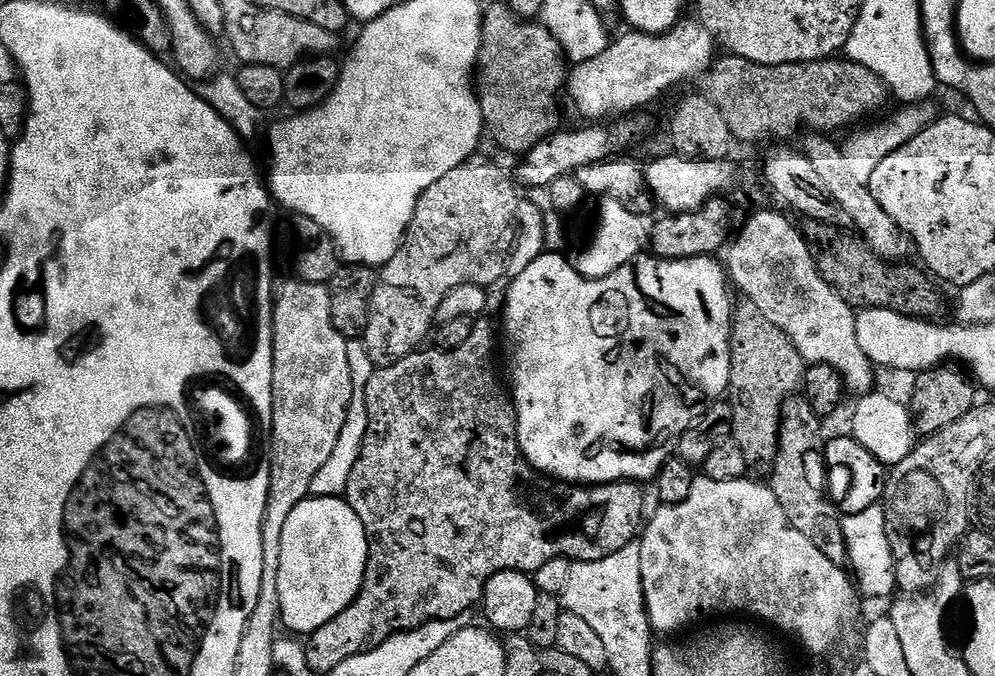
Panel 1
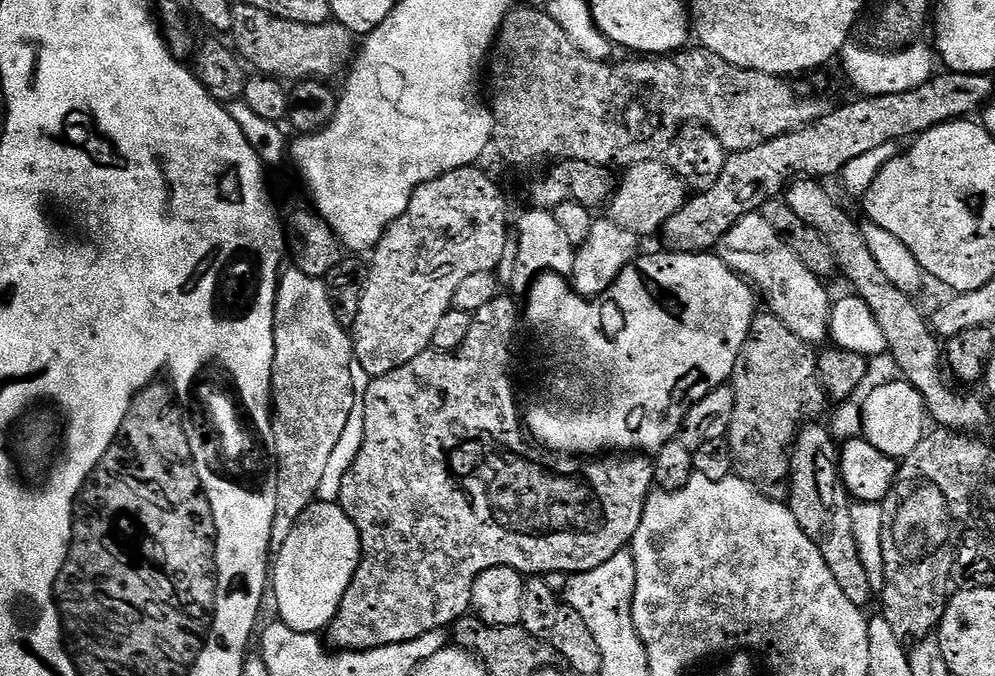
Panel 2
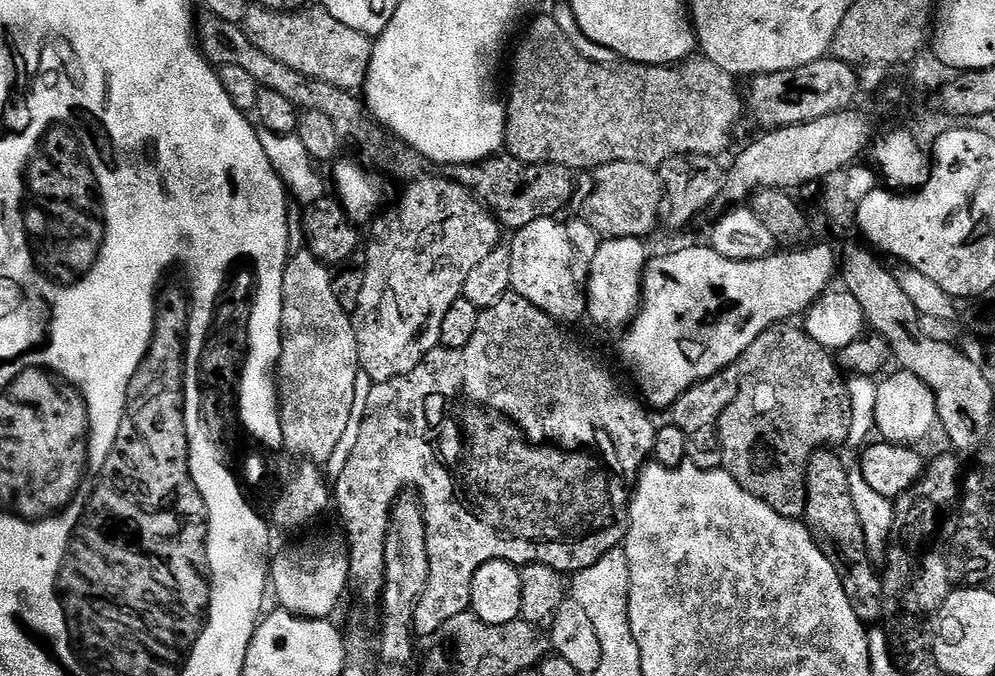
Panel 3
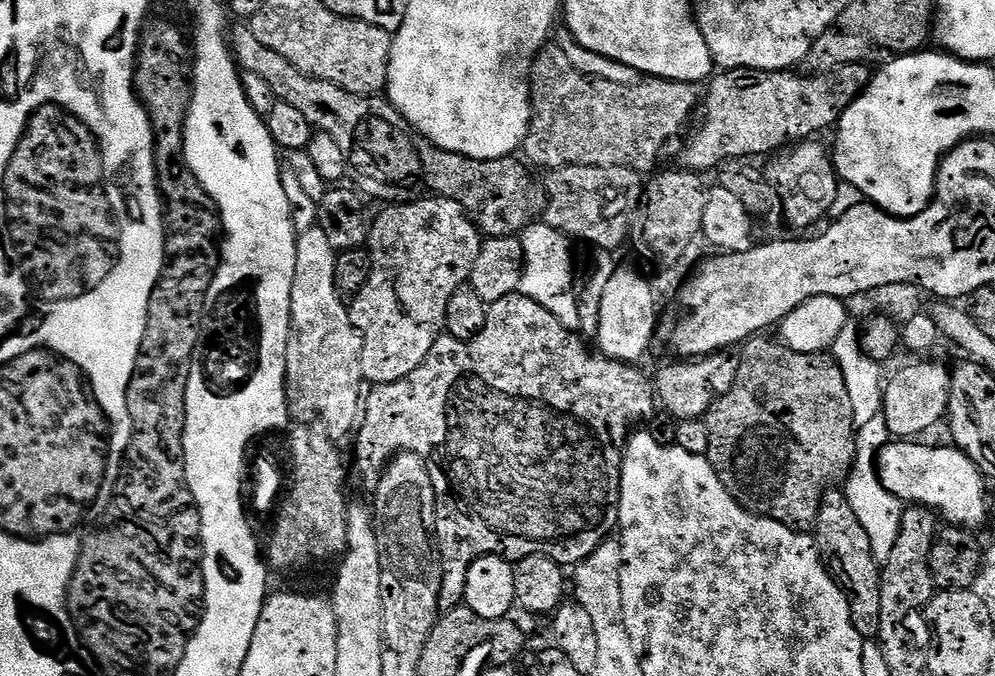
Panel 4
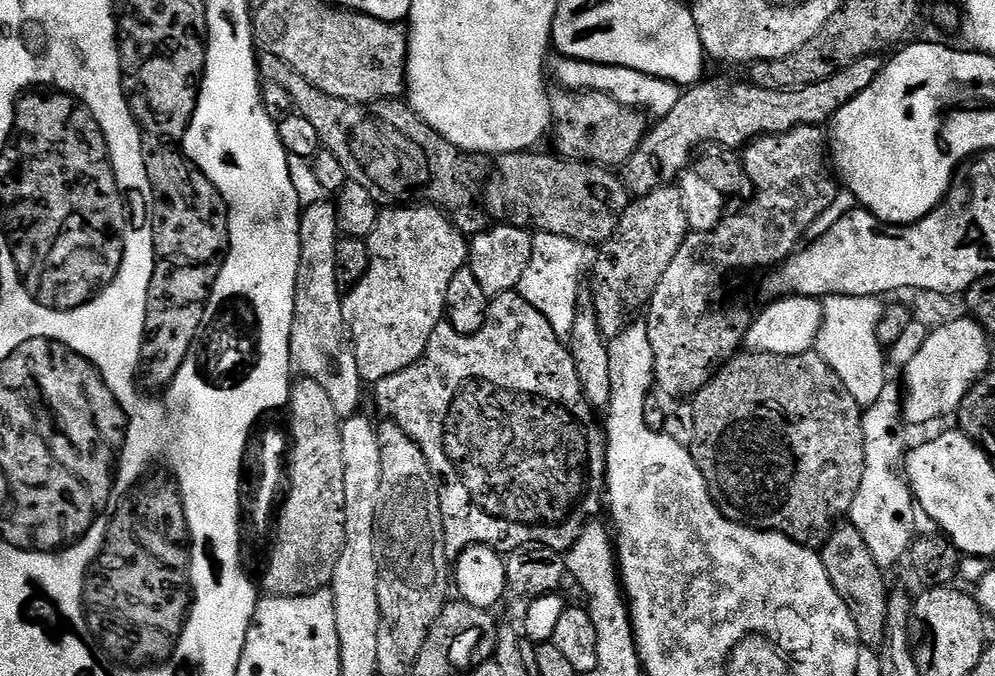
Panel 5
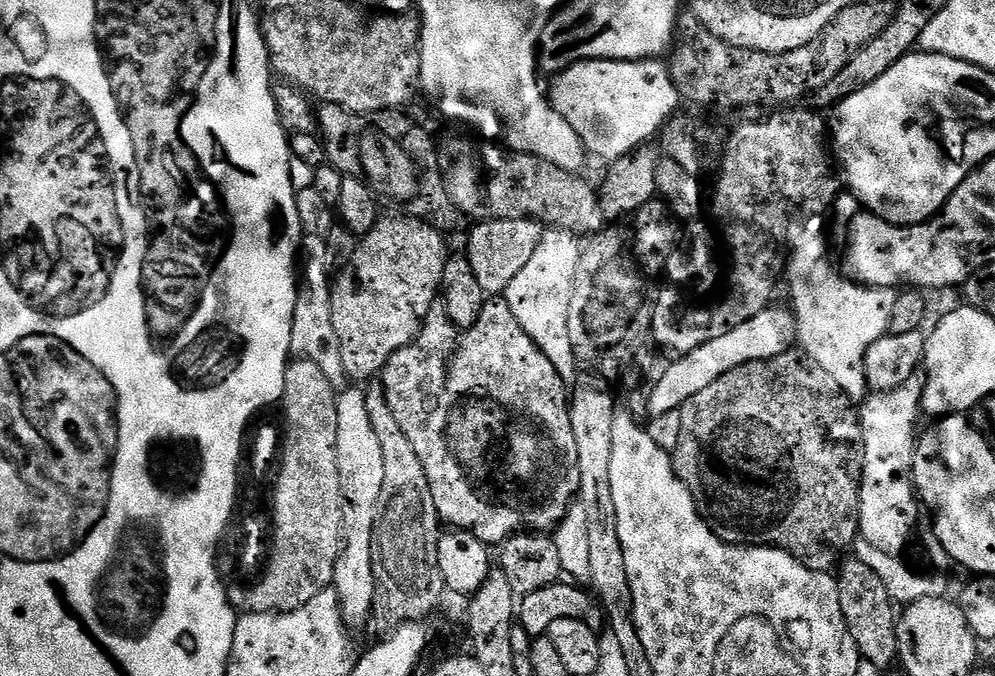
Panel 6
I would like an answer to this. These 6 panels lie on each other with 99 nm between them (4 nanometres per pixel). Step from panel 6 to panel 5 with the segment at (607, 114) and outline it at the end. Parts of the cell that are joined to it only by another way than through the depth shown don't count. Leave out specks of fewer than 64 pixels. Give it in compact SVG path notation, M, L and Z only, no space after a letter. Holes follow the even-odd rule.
M567 58L554 60L550 64L550 72L551 75L552 72L556 75L555 83L559 87L567 88L570 92L601 92L614 98L619 104L625 104L628 108L643 110L652 118L662 118L670 114L670 110L674 110L682 91L681 85L674 84L671 80L659 80L656 76L647 76L638 70L630 70L622 66L591 64Z

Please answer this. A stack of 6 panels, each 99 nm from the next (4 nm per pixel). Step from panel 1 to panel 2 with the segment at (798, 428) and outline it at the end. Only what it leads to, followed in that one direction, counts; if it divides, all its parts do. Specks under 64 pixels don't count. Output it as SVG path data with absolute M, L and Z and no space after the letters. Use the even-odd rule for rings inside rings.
M820 422L805 423L796 434L796 440L792 443L786 503L798 526L802 526L806 538L810 538L810 542L818 546L818 554L826 558L826 566L830 566L830 574L834 574L842 594L846 594L854 606L867 609L874 589L862 566L862 558L858 558L858 542L854 542L853 501L840 476L837 441L832 439L831 431L822 425Z

